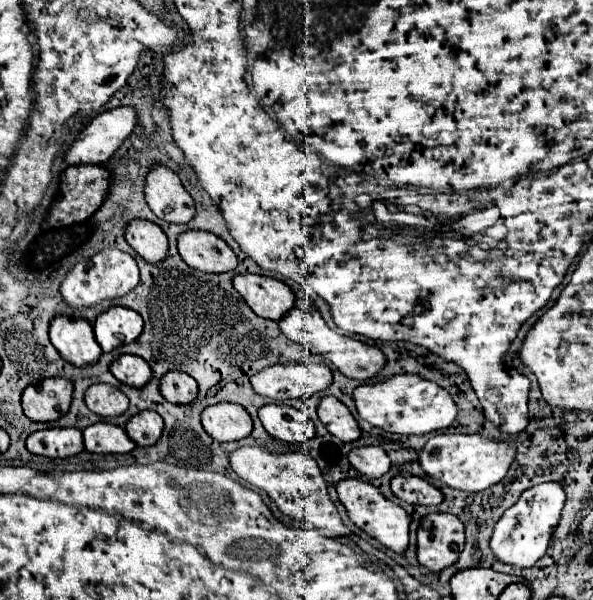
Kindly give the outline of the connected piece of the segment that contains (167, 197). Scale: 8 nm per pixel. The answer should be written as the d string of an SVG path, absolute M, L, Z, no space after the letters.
M153 164L145 176L145 202L161 220L187 224L195 214L193 198L185 192L179 176L163 164Z

